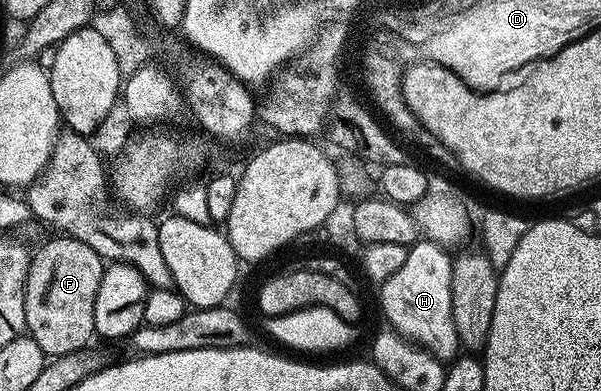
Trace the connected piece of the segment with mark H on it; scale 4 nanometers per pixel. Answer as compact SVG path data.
M414 242L407 252L407 260L403 260L403 268L399 268L395 276L380 283L379 290L381 310L389 321L386 323L392 329L433 357L453 360L459 354L455 320L451 316L451 276L454 259L445 254L448 254L446 247L438 246L435 242Z

